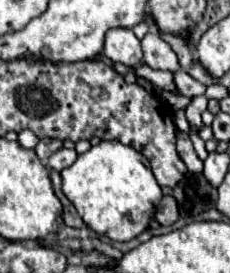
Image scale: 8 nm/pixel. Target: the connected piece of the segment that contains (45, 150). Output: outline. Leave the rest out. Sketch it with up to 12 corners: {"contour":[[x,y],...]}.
{"contour":[[40,139],[34,151],[46,165],[62,147],[58,139]]}

